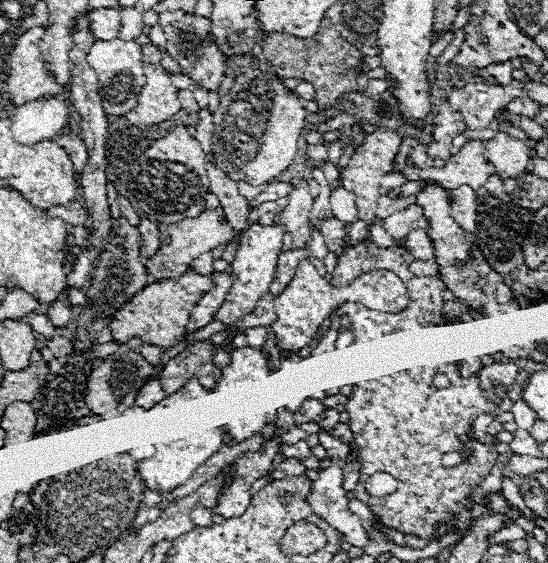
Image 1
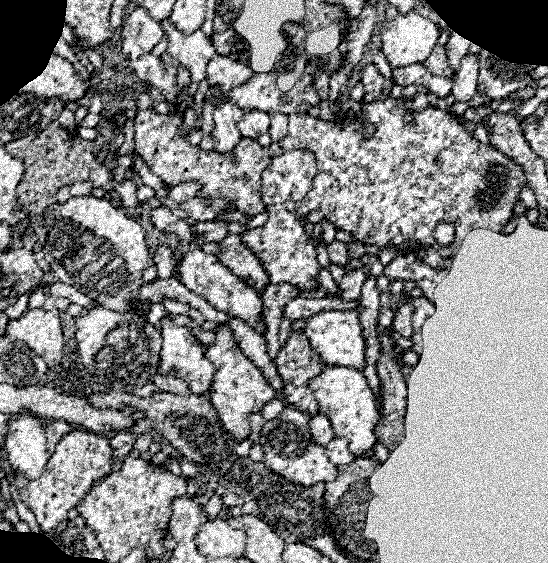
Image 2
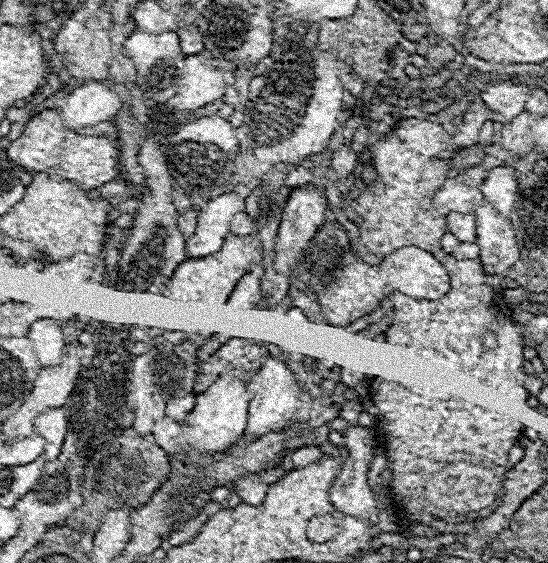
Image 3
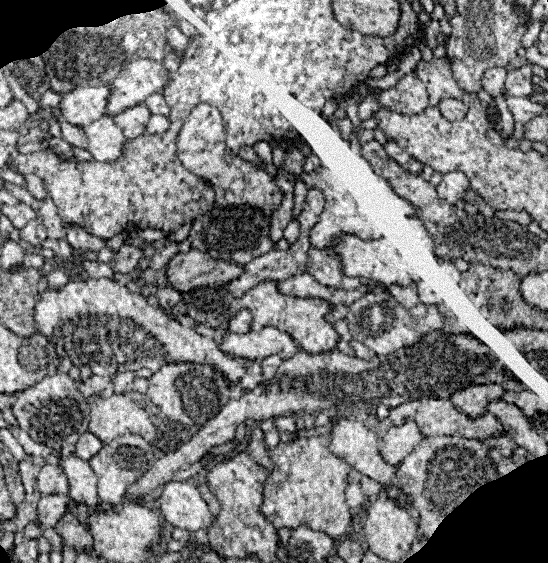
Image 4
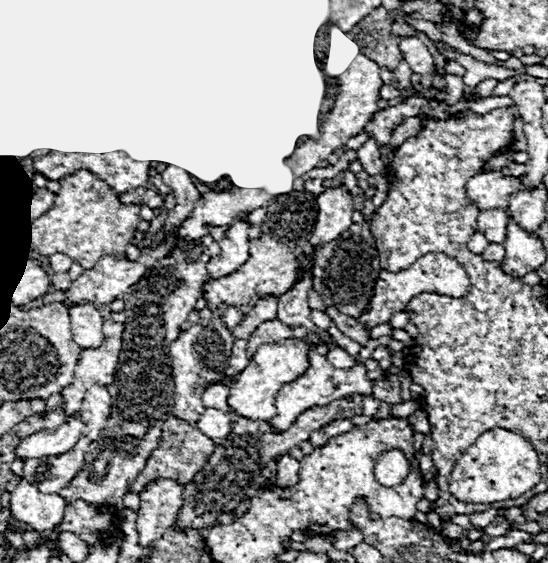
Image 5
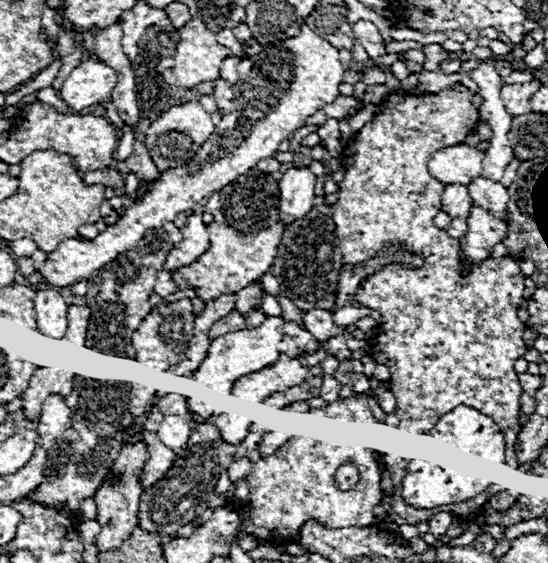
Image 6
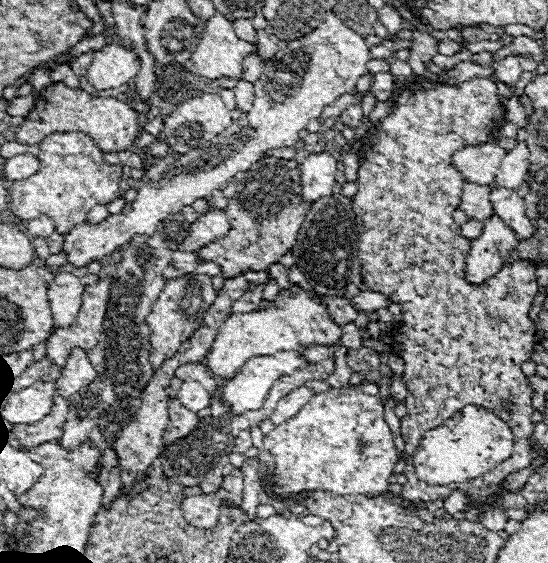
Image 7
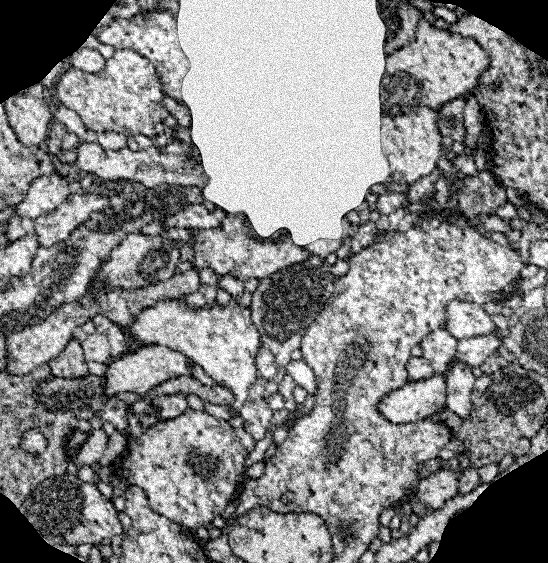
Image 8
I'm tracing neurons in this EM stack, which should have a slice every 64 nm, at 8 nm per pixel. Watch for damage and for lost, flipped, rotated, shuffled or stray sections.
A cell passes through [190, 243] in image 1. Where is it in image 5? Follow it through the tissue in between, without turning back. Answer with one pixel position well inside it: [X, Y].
[235, 249]

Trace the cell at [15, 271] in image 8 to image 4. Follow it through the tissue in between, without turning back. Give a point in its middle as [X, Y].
[472, 400]

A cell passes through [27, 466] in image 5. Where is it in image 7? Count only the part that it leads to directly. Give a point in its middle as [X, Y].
[29, 437]

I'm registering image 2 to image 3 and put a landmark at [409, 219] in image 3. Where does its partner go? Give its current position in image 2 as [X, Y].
[232, 168]

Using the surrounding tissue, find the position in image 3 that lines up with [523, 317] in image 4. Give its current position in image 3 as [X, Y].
[103, 493]

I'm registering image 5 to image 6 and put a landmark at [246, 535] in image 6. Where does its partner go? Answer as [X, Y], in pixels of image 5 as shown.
[292, 523]

